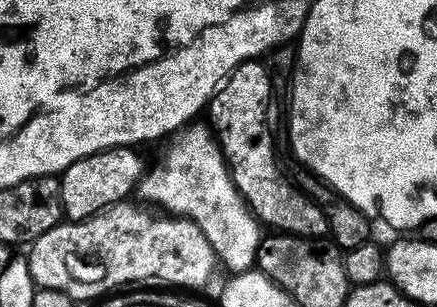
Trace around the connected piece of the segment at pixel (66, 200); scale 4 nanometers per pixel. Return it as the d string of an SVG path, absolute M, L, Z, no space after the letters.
M134 147L101 150L86 158L77 159L76 163L67 167L60 174L62 182L56 188L63 214L71 221L83 221L101 209L127 200L137 190L138 182L148 169L147 162L142 162L142 157L137 152L139 150Z

